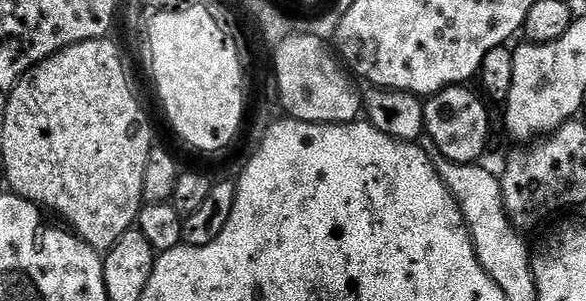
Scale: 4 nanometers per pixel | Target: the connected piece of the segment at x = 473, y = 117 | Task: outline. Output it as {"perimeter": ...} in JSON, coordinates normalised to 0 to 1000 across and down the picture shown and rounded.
{"perimeter":[[[800,282],[766,286],[732,316],[724,339],[724,445],[741,468],[744,492],[773,538],[814,542],[816,525],[833,495],[836,458],[836,379],[829,352],[802,302]]]}

